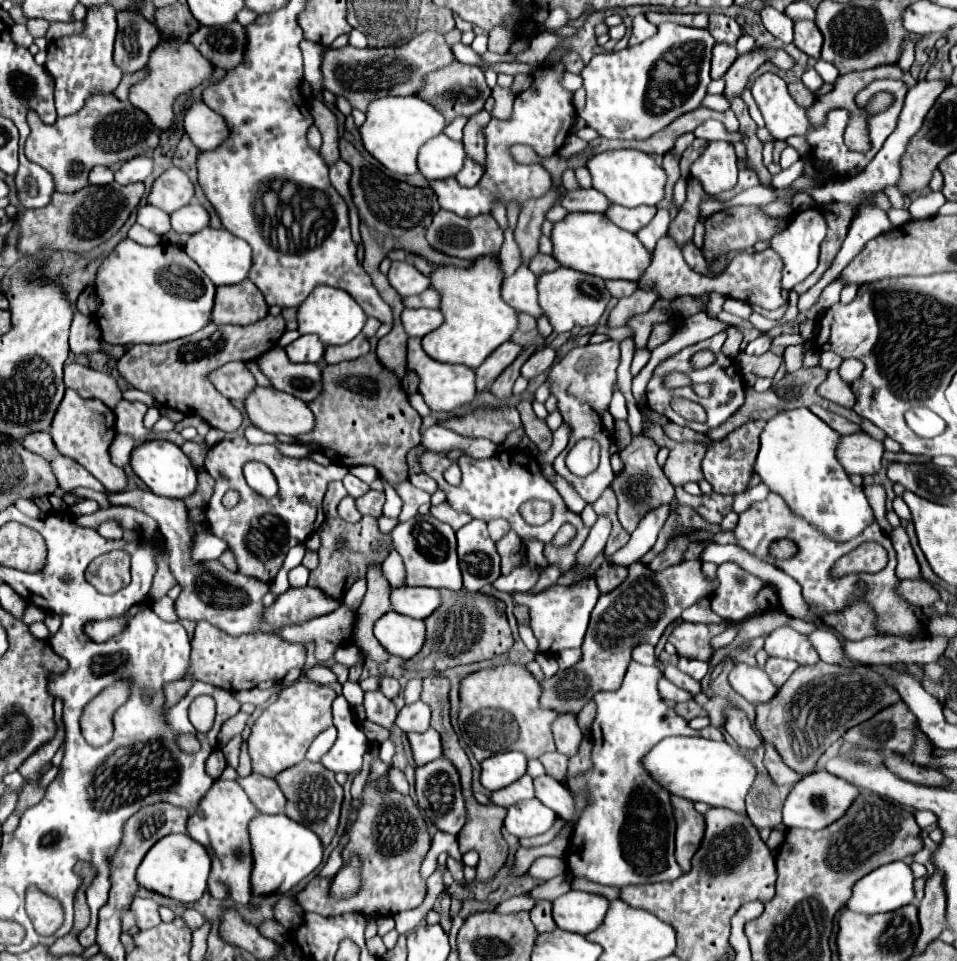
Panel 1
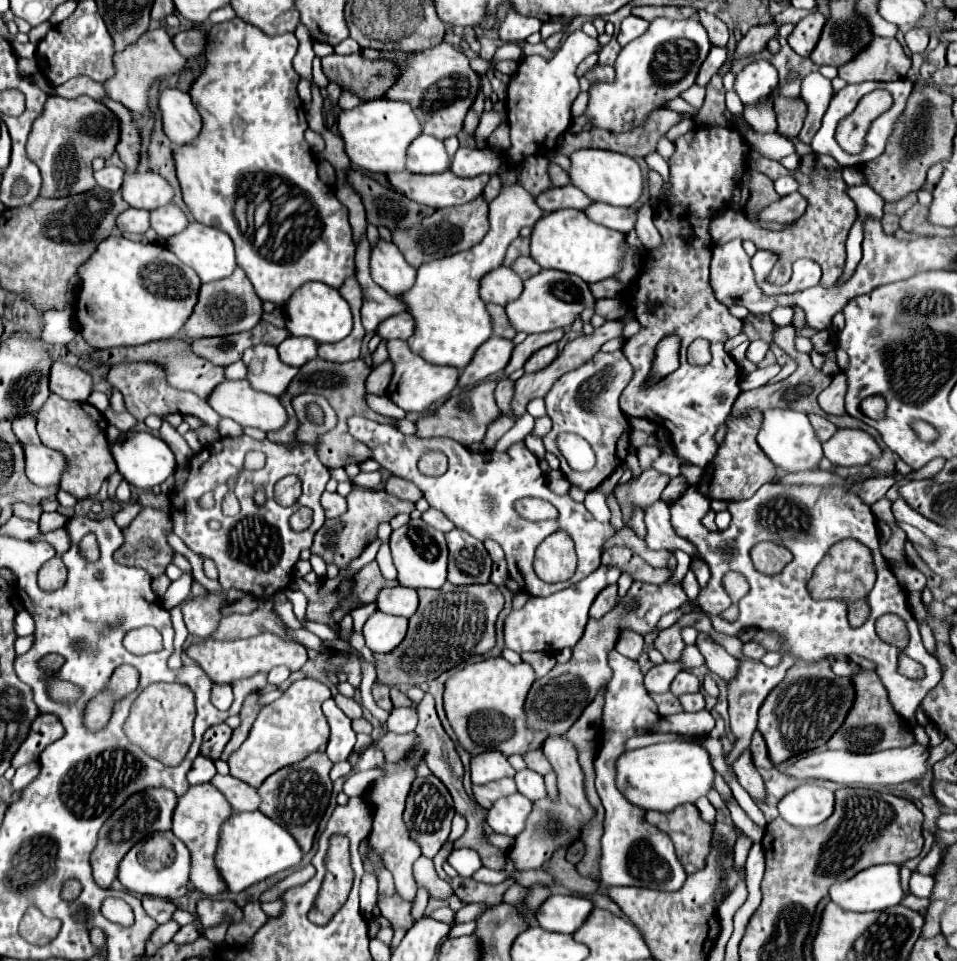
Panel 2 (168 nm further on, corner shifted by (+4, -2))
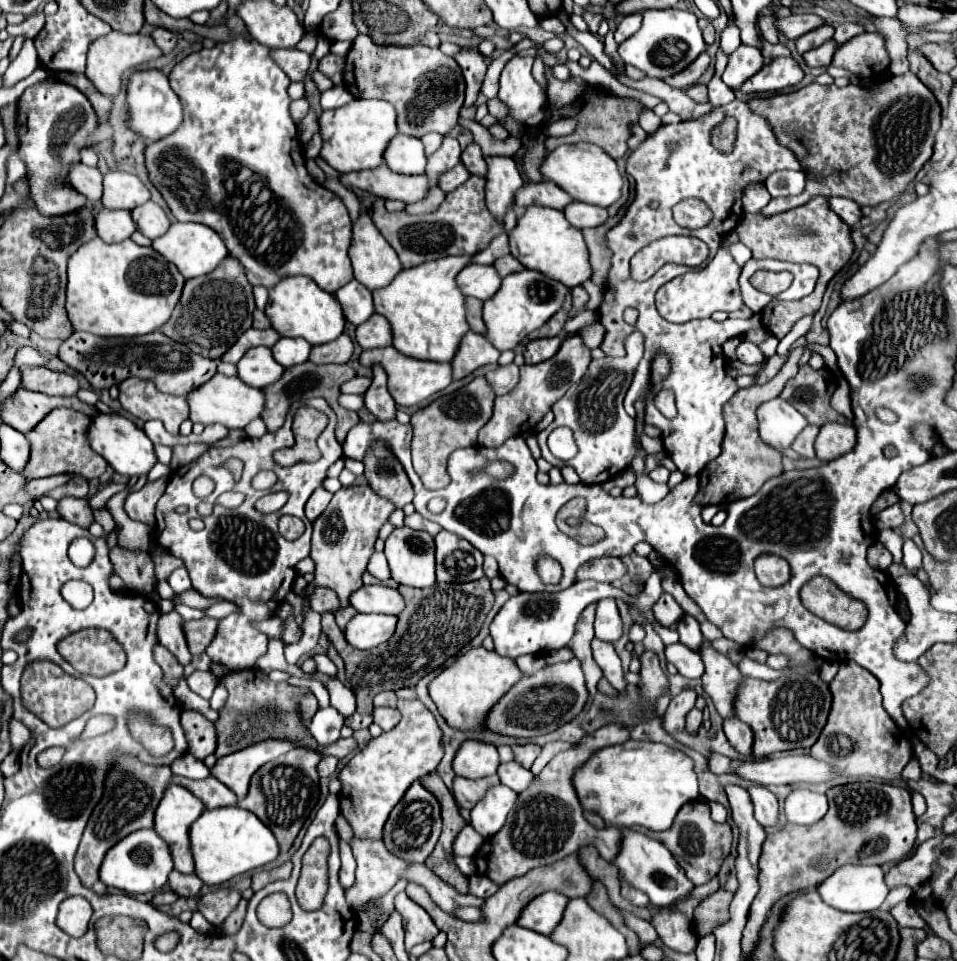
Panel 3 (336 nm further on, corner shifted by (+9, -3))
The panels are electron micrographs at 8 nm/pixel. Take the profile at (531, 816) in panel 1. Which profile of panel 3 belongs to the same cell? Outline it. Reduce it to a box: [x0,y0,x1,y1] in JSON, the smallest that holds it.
[470,785,518,837]

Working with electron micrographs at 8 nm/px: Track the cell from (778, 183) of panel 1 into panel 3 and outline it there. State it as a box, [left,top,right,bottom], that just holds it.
[766,171,806,197]

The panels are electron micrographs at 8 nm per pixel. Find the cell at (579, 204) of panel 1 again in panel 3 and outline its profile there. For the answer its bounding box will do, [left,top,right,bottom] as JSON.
[516,181,574,209]

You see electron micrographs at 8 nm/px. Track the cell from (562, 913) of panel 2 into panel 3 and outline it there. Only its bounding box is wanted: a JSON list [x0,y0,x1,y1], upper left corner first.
[518,891,570,935]

